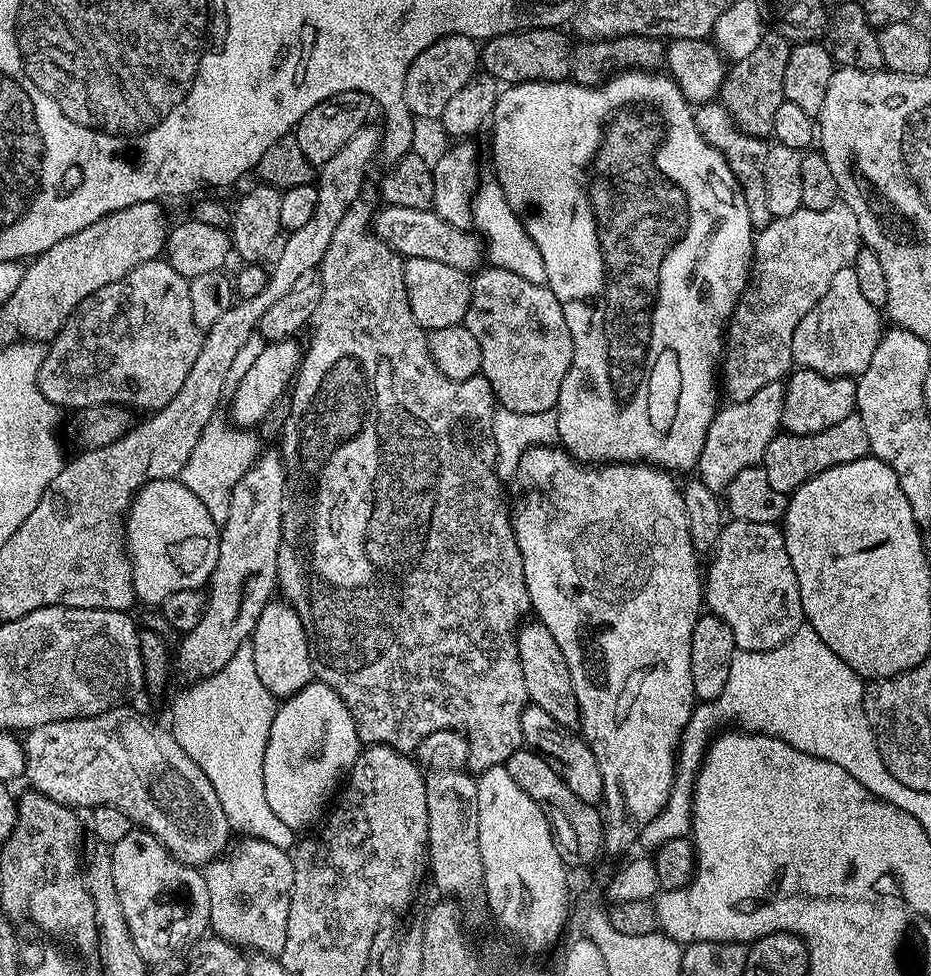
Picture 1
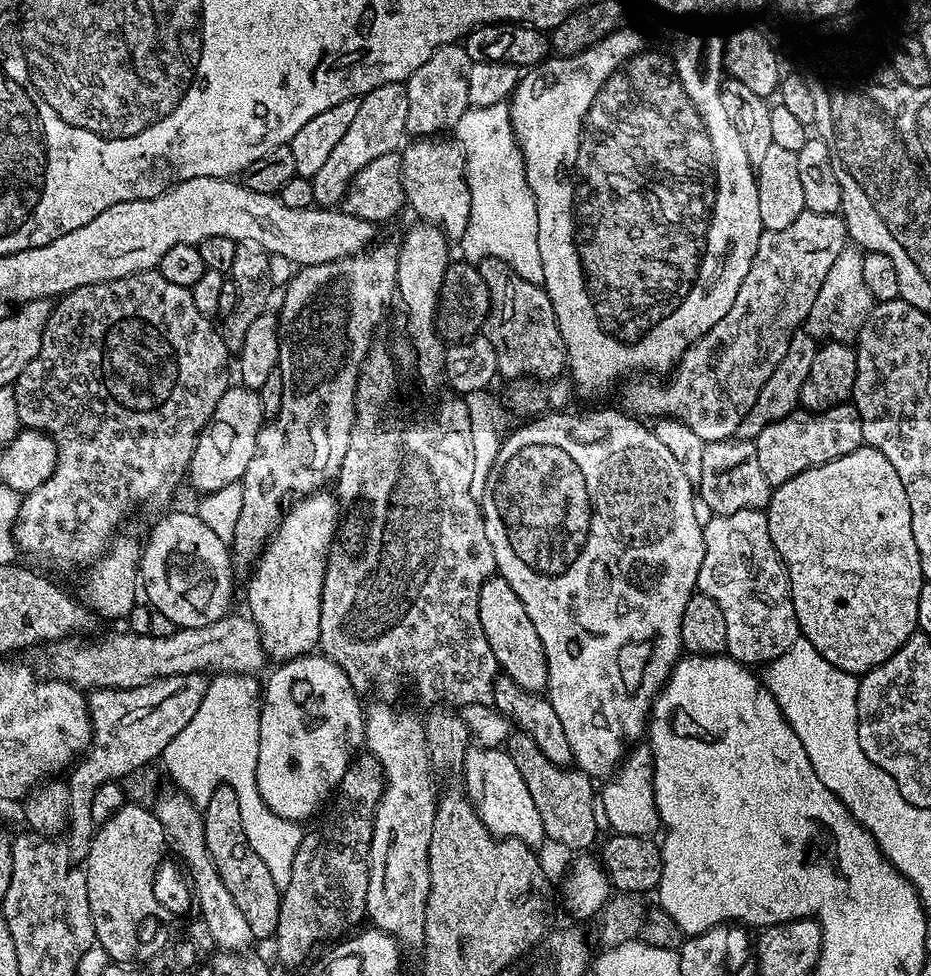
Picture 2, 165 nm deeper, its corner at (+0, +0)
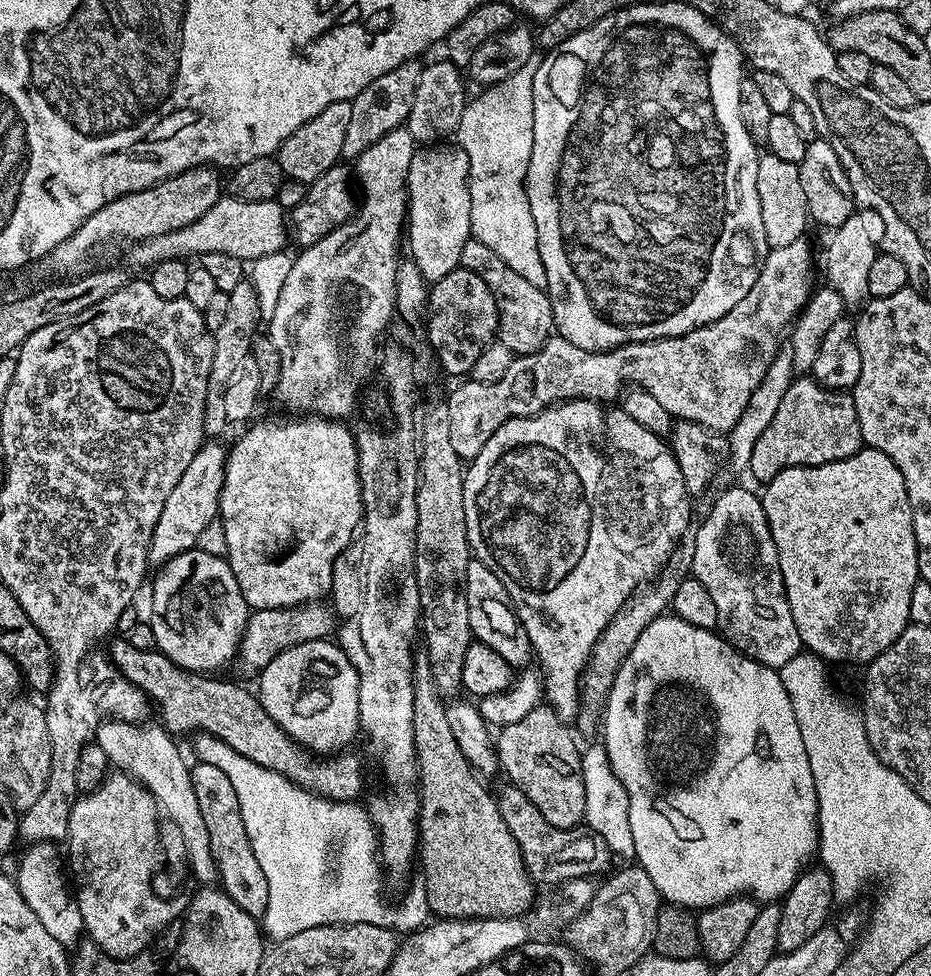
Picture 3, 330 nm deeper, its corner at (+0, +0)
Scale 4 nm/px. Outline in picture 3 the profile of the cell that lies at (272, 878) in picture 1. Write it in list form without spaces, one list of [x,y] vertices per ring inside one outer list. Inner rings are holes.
[[[196,762],[191,765],[191,770],[194,795],[198,798],[206,830],[210,833],[210,850],[214,854],[219,887],[224,889],[227,896],[234,898],[234,902],[238,902],[246,914],[263,918],[270,902],[270,886],[266,882],[266,873],[254,855],[254,846],[250,846],[250,838],[246,838],[242,806],[238,806],[234,785],[230,783],[230,778],[226,778],[226,770],[218,770],[218,766]]]

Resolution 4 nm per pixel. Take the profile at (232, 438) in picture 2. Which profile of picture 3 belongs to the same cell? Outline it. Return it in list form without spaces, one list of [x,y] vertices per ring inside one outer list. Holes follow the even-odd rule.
[[[205,442],[197,453],[194,454],[190,466],[182,473],[182,478],[170,493],[166,506],[162,509],[162,515],[158,518],[158,526],[154,526],[154,534],[150,538],[148,562],[152,566],[163,566],[170,558],[182,554],[186,550],[196,547],[198,534],[210,526],[212,520],[220,515],[220,495],[224,485],[224,463],[228,461],[228,448],[220,445],[220,442]]]

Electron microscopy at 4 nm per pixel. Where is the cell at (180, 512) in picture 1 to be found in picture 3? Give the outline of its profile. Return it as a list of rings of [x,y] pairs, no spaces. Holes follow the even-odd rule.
[[[195,547],[170,558],[157,572],[160,573],[152,584],[153,616],[150,623],[158,651],[187,672],[216,674],[231,660],[233,663],[240,651],[240,640],[244,637],[244,627],[248,625],[250,609],[246,598],[242,598],[242,590],[238,590],[238,578],[234,578],[234,570],[230,570],[227,559],[206,554]]]

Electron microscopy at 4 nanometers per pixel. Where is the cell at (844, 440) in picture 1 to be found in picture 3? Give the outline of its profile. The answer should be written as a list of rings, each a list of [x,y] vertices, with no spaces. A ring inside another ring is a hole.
[[[800,374],[795,377],[782,397],[782,402],[774,413],[770,426],[762,430],[762,438],[754,445],[754,454],[750,454],[747,471],[759,482],[767,482],[787,468],[816,468],[819,464],[829,464],[842,458],[850,458],[862,447],[860,427],[858,426],[858,410],[854,406],[854,398],[847,391],[824,388],[811,375]]]

